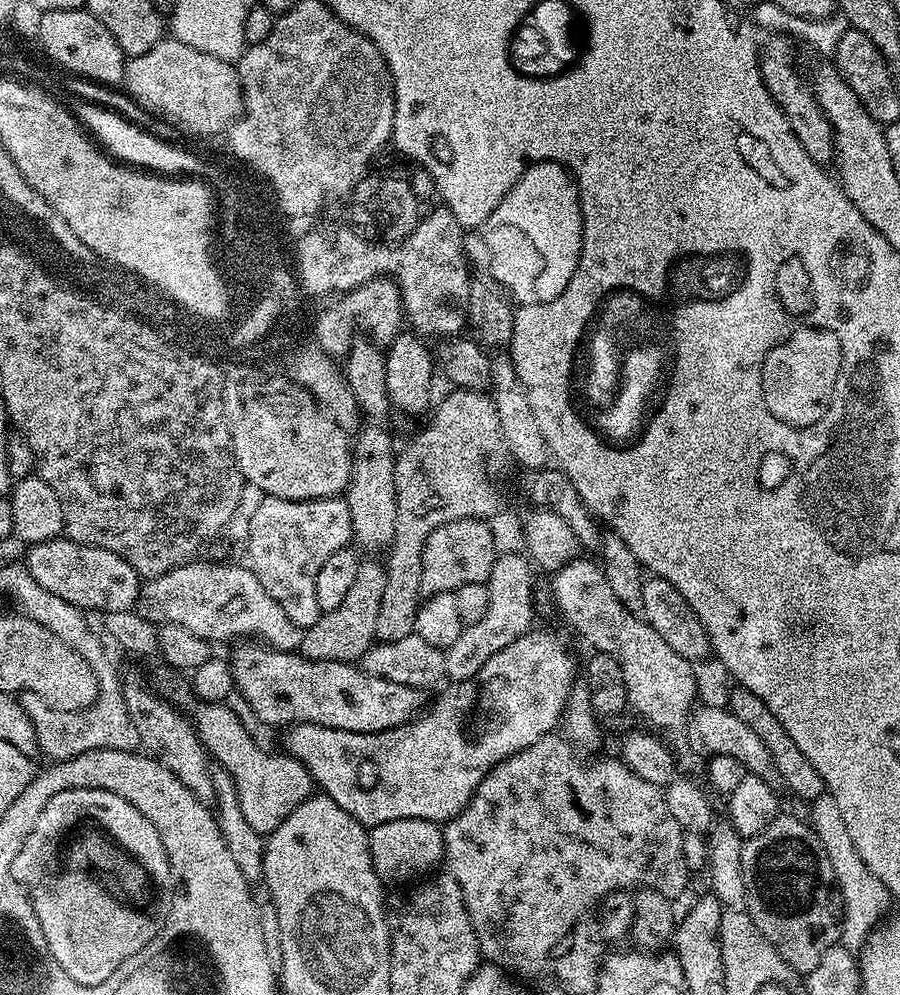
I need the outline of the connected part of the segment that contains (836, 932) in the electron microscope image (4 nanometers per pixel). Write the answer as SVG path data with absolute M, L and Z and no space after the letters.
M781 814L776 817L762 834L754 834L744 840L742 846L742 882L746 886L744 903L746 911L757 930L777 948L778 954L791 966L793 973L806 974L818 966L822 954L830 946L840 943L840 931L844 921L844 903L840 888L830 870L830 858L822 850L822 842L814 830L796 816Z

